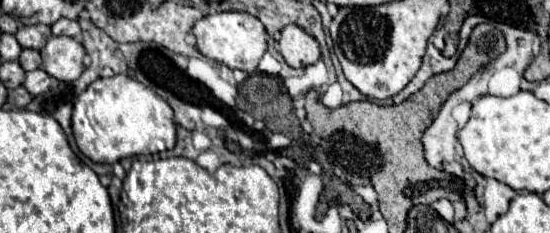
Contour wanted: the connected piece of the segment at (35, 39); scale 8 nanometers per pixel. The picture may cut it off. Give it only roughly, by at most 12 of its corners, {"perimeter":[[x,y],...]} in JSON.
{"perimeter":[[46,24],[22,26],[16,40],[22,48],[42,50],[52,38]]}

